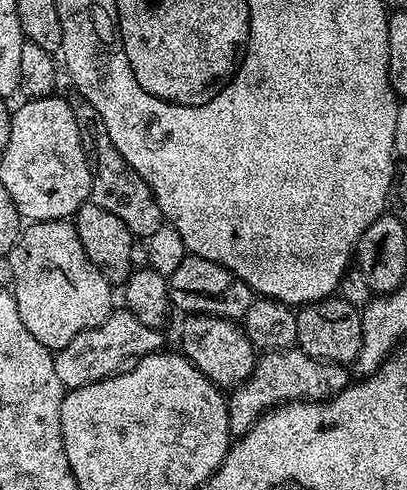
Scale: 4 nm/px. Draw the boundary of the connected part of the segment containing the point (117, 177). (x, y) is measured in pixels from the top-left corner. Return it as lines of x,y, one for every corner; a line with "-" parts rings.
77,95
74,98
71,104
75,111
75,123
79,123
79,135
89,160
89,170
93,172
89,192
92,204
103,207
103,211
111,211
111,215
116,215
129,228
134,238
148,239
159,231
163,224
161,208
153,198
151,187
147,187
135,167
131,167
131,163
127,163
127,159
119,155
115,143
111,143
111,135
107,131
107,123
103,123
103,115
99,115
99,111
95,111
95,107
91,107
85,97

